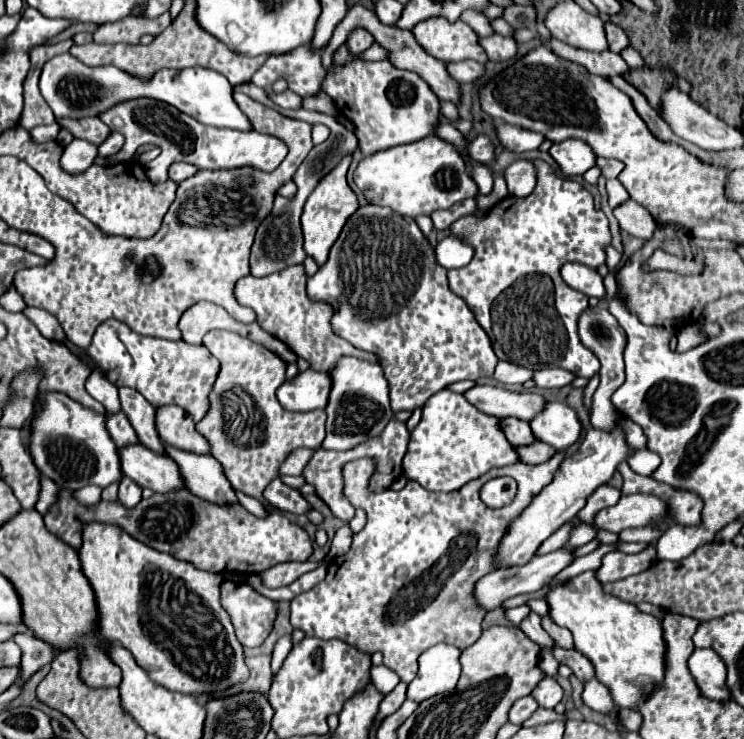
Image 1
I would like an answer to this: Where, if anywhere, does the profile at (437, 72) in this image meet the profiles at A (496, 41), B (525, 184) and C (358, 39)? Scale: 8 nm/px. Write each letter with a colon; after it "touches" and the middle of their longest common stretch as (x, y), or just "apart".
A: apart
B: apart
C: touches (364, 29)

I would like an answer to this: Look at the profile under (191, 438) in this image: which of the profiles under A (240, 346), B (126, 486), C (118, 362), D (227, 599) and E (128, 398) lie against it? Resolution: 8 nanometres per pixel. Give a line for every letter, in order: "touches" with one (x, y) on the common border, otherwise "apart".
A: touches (204, 437)
B: apart
C: touches (180, 407)
D: apart
E: touches (156, 429)

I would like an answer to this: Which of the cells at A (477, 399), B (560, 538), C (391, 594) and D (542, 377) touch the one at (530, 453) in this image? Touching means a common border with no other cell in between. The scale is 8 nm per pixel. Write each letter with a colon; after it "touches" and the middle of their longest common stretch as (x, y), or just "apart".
A: apart
B: apart
C: touches (537, 463)
D: apart

